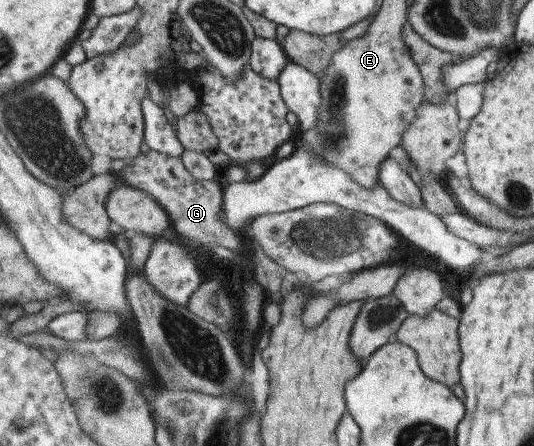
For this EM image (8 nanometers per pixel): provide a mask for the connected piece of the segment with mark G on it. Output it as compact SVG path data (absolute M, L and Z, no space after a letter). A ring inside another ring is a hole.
M149 150L146 154L142 154L136 157L134 160L130 160L128 166L120 171L119 176L122 176L125 184L132 185L134 188L142 189L149 193L154 200L157 201L162 208L166 209L171 216L172 223L175 230L183 235L187 240L198 241L204 246L213 248L215 246L224 246L234 251L234 258L237 258L237 252L242 250L240 246L240 240L236 236L236 231L231 229L223 221L224 212L224 183L216 181L216 179L210 182L202 182L196 180L184 164L181 157L171 157L158 151Z

